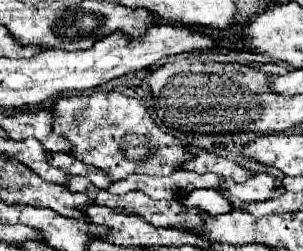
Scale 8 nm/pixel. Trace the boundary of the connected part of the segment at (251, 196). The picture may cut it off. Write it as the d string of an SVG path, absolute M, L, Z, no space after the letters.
M256 174L250 180L238 184L234 180L224 182L226 188L226 198L234 196L244 202L256 202L256 200L268 200L272 196L272 190L276 190L276 178L270 174Z

